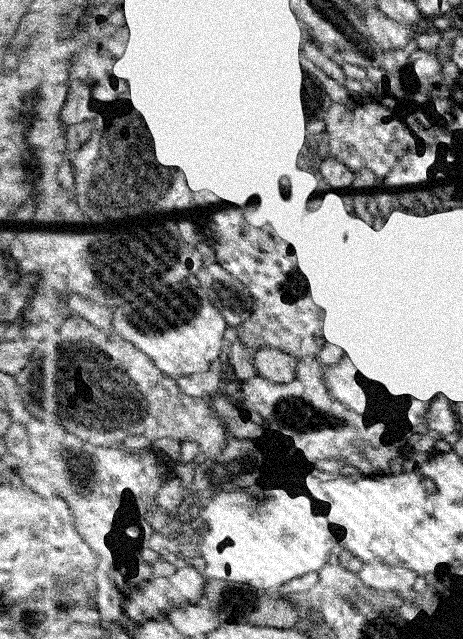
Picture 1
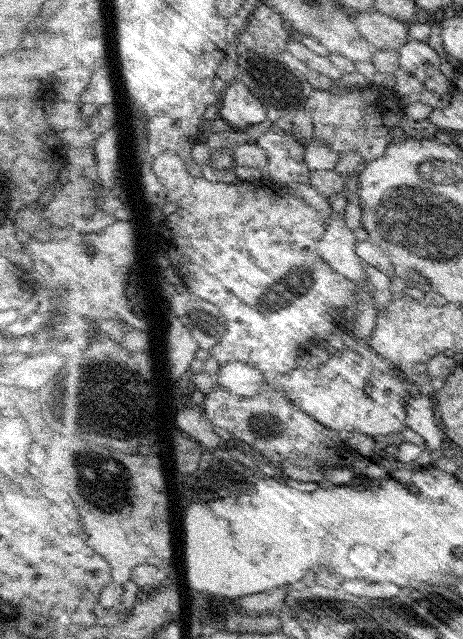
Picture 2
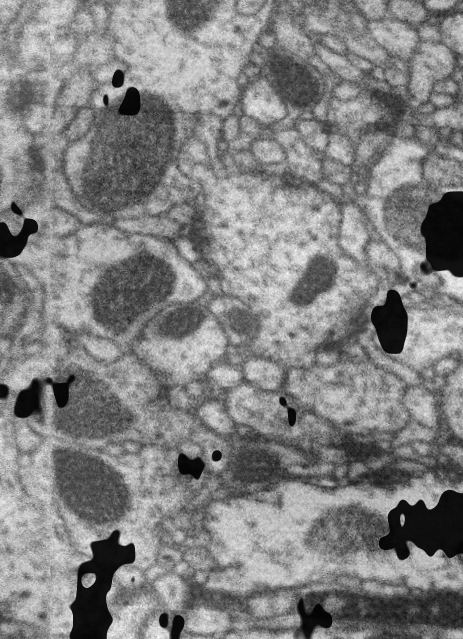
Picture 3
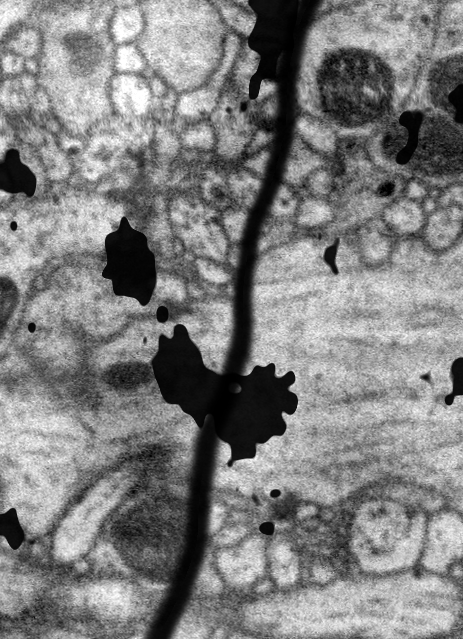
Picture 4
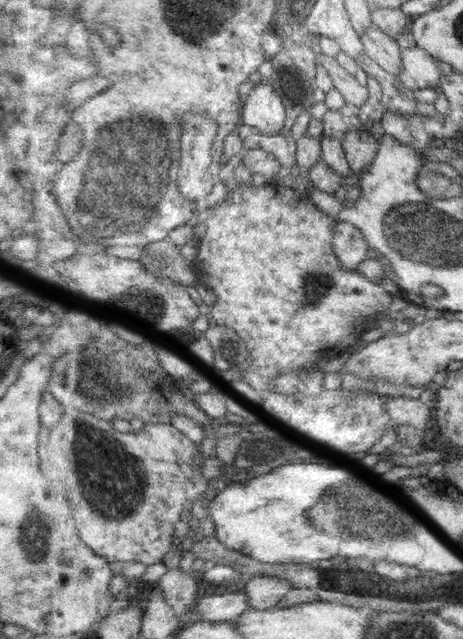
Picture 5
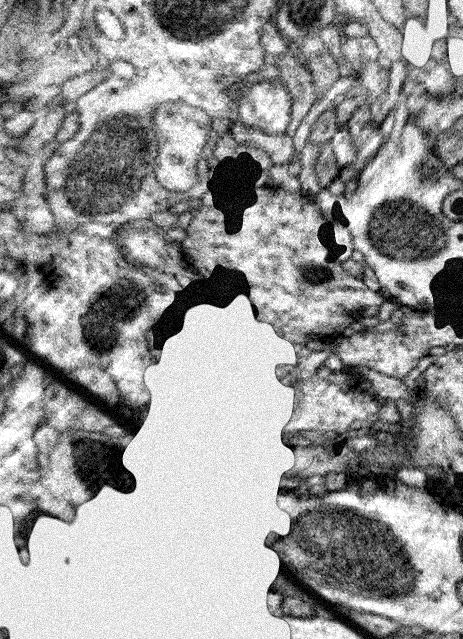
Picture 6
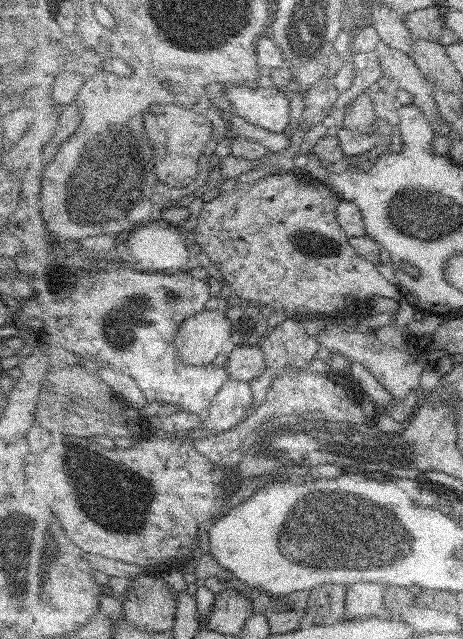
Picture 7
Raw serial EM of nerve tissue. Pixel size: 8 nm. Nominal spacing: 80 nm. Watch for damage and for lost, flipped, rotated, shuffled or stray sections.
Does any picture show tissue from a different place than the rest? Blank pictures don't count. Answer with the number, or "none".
4

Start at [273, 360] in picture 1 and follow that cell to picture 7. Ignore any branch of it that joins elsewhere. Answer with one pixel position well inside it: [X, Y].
[247, 363]

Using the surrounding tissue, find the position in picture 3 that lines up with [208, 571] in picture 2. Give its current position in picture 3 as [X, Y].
[230, 568]

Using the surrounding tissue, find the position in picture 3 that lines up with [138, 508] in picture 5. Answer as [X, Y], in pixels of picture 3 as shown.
[131, 517]

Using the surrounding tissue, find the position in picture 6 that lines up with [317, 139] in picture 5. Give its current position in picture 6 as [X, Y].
[326, 136]

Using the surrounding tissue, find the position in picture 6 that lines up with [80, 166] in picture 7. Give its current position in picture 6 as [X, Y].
[80, 160]

